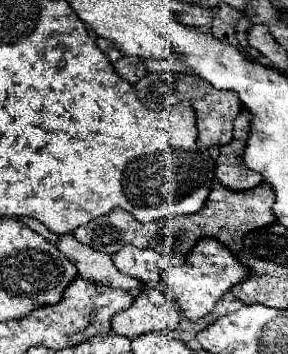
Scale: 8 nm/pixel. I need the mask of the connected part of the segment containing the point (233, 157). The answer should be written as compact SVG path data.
M242 109L234 121L234 139L218 149L220 155L216 159L216 177L222 185L234 191L252 189L262 183L262 175L250 171L244 165L244 149L250 133L250 123L252 123L250 111Z

